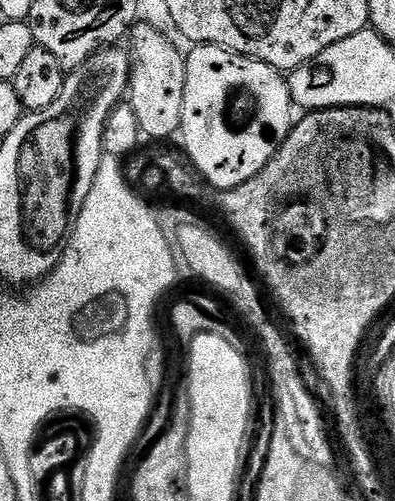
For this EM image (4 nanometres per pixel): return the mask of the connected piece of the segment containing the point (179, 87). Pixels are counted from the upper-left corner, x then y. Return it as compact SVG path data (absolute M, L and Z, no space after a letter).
M134 24L131 30L131 72L127 104L135 111L139 127L146 138L161 141L178 132L183 119L183 91L187 87L186 56L176 50L175 43L155 27Z

